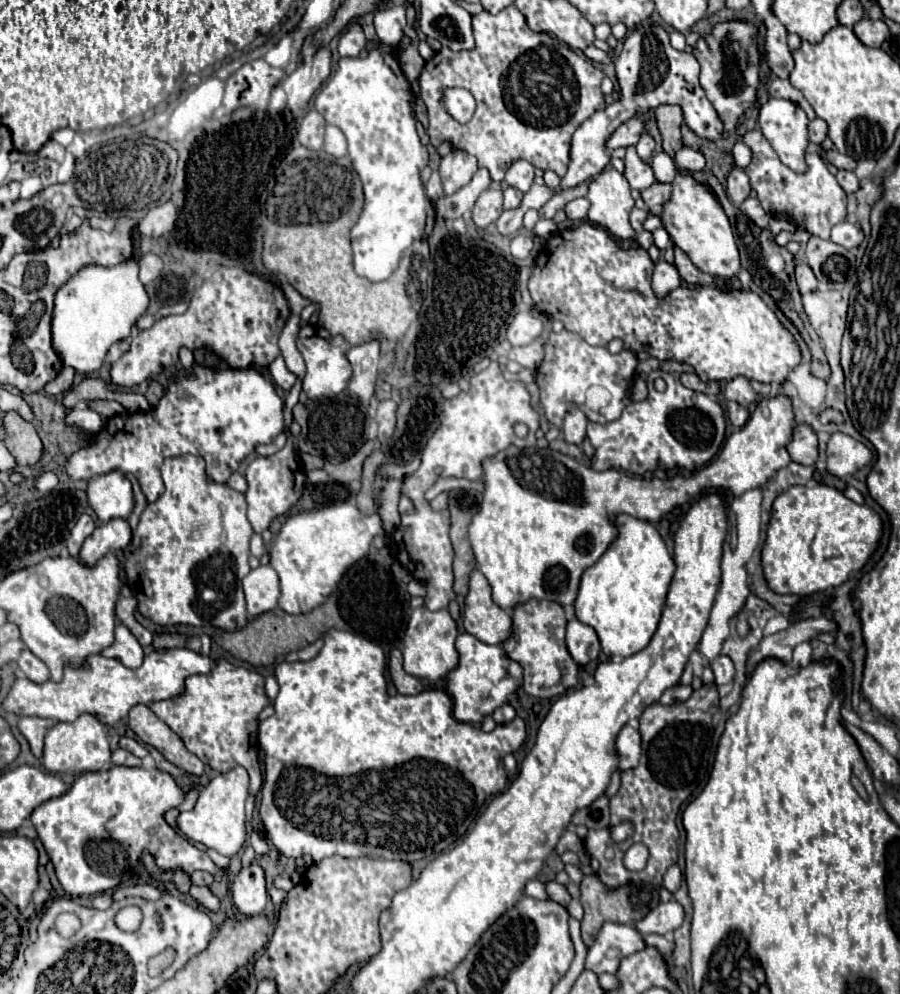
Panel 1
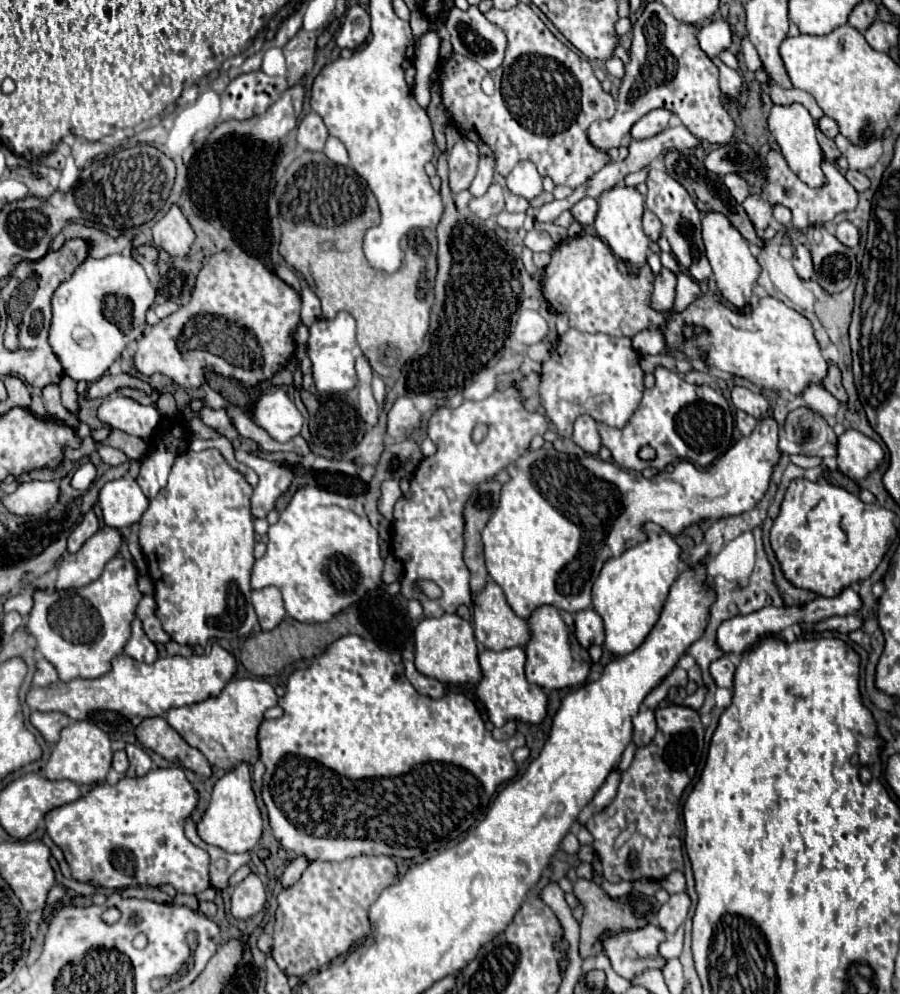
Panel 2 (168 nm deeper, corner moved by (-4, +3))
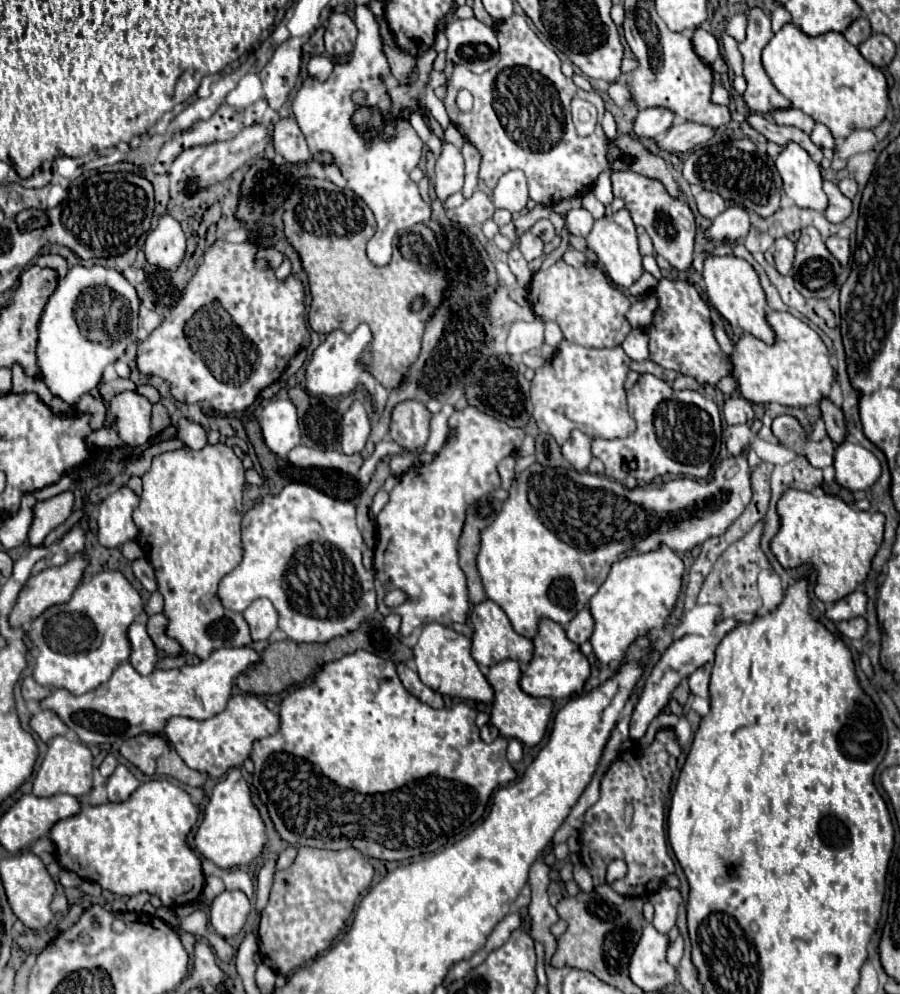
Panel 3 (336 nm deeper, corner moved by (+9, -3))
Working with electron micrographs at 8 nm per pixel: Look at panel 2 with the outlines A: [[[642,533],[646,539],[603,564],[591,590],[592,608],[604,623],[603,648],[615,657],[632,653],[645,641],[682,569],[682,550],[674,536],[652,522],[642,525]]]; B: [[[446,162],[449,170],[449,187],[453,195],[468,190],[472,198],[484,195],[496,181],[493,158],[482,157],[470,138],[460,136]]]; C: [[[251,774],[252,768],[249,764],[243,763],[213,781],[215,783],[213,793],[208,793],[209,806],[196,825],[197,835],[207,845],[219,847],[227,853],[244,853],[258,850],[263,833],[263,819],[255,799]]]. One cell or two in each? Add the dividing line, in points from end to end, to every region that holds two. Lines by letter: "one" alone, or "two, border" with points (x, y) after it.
A: one
B: two, border (480, 156), (477, 171), (468, 189)
C: one

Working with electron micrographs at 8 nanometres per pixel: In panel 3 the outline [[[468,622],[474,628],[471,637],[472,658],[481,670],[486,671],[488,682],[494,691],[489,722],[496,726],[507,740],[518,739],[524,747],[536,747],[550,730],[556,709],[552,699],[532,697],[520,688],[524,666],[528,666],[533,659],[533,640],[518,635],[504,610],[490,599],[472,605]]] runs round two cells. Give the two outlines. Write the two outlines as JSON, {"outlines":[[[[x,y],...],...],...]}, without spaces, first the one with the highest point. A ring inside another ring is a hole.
{"outlines":[[[[485,599],[480,604],[473,604],[469,612],[468,622],[474,628],[474,634],[471,637],[472,658],[476,660],[481,670],[487,671],[489,667],[497,665],[504,660],[518,661],[524,666],[528,666],[528,663],[532,661],[534,652],[533,640],[518,635],[512,628],[512,624],[504,610],[500,609],[494,601]]],[[[504,660],[489,667],[489,670],[486,671],[488,682],[494,691],[489,722],[496,726],[507,740],[518,739],[524,747],[533,748],[544,739],[544,735],[550,730],[556,709],[552,699],[532,697],[522,691],[520,678],[522,678],[523,670],[524,665],[521,665],[520,662]]]]}

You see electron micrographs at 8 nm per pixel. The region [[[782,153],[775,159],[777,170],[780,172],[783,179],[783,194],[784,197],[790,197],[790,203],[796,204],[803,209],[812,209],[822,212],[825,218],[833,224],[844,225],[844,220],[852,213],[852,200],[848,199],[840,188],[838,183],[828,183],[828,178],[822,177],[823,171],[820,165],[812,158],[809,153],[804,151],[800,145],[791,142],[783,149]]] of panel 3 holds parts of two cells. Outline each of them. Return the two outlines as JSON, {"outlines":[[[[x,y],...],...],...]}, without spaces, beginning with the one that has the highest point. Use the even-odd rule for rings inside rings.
{"outlines":[[[[791,142],[775,159],[777,170],[783,179],[784,197],[803,209],[824,212],[828,207],[828,196],[823,191],[823,171],[820,165],[800,145]]],[[[828,178],[824,179],[823,191],[828,196],[828,207],[822,212],[825,218],[833,224],[844,225],[844,220],[852,213],[852,200],[848,199],[840,188],[838,183],[828,183]]]]}

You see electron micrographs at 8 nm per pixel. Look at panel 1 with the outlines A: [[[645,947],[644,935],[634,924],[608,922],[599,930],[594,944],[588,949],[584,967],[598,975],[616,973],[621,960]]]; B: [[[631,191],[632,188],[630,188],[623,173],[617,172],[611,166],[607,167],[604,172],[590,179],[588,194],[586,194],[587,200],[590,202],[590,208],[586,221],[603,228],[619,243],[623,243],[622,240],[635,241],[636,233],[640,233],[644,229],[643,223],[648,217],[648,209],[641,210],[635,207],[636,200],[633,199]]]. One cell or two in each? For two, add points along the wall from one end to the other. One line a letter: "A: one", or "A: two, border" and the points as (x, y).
A: one
B: two, border (634, 207), (629, 213), (629, 223), (635, 233)

